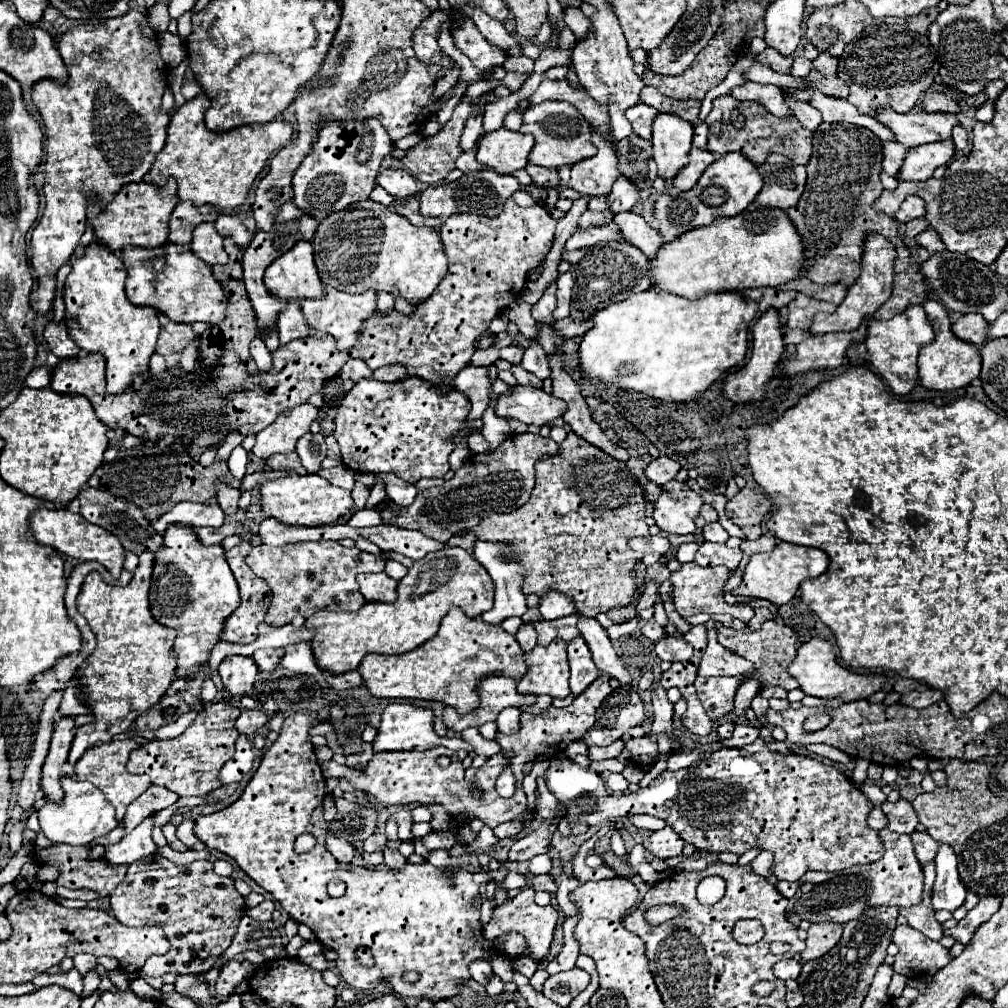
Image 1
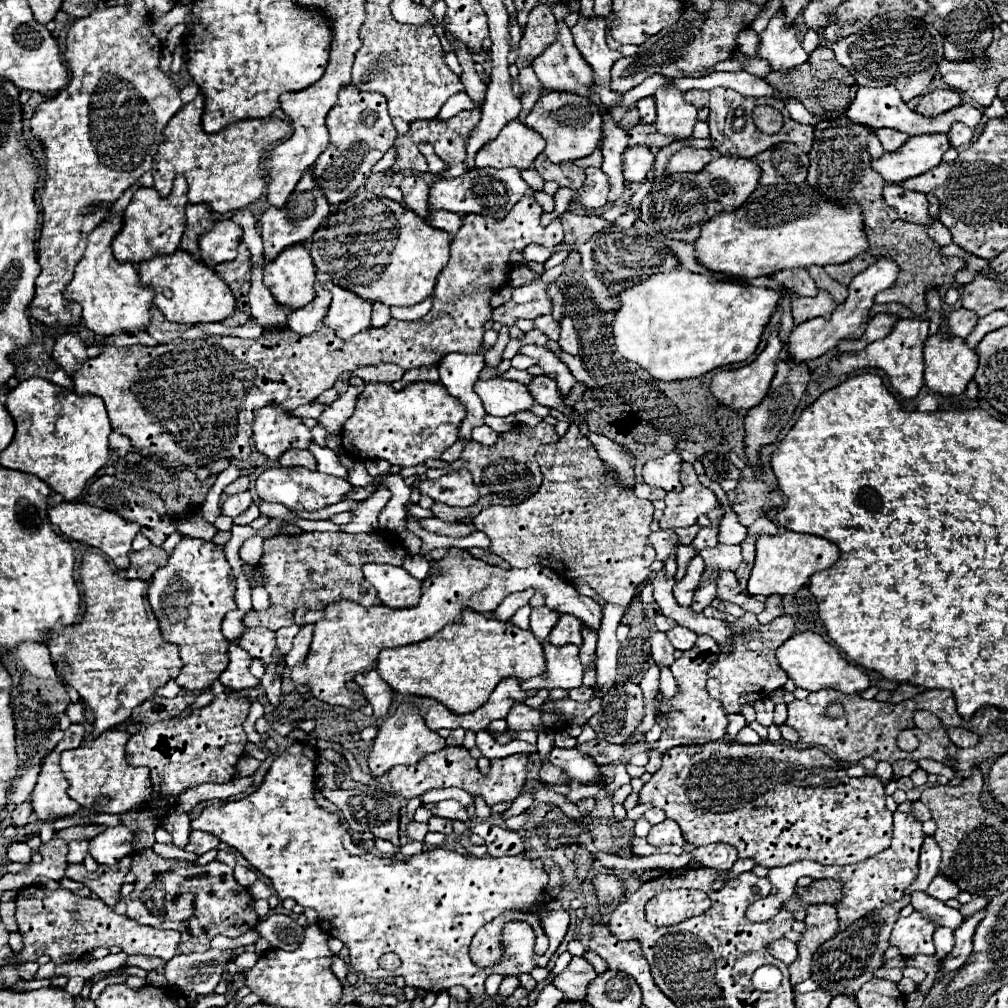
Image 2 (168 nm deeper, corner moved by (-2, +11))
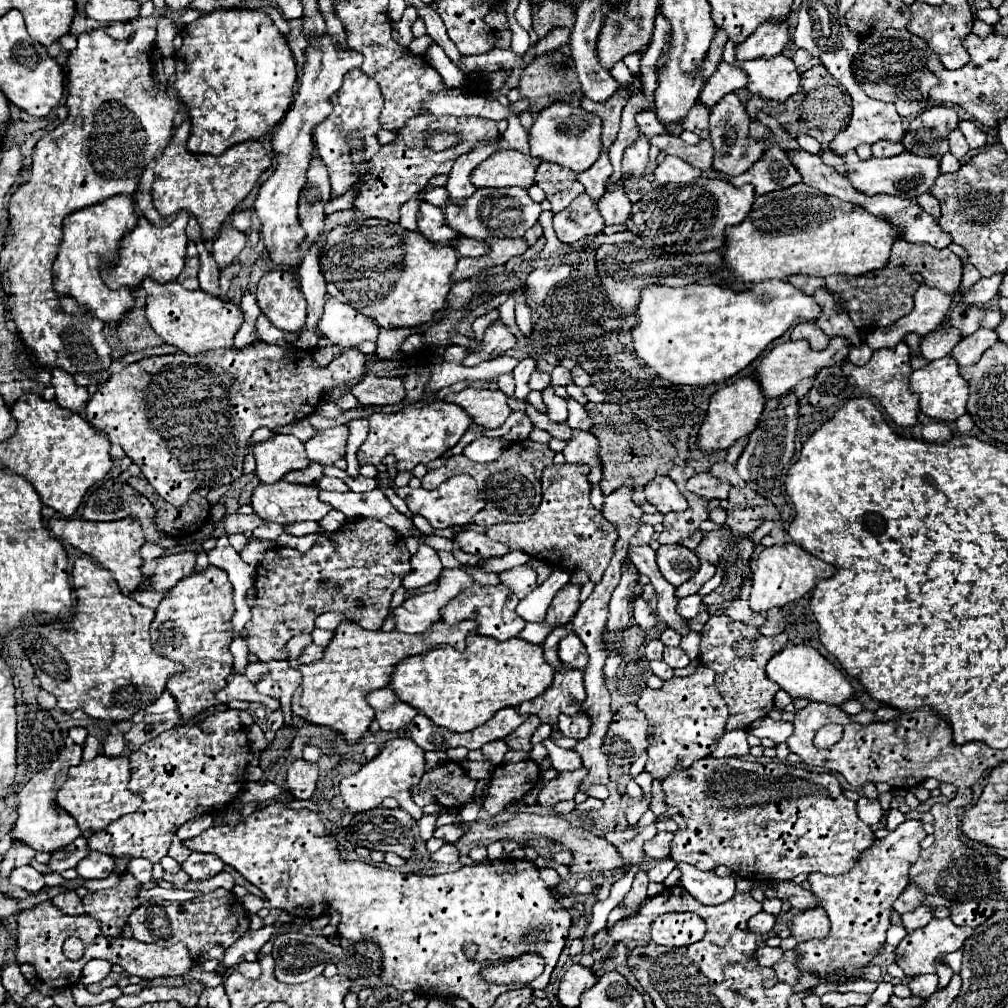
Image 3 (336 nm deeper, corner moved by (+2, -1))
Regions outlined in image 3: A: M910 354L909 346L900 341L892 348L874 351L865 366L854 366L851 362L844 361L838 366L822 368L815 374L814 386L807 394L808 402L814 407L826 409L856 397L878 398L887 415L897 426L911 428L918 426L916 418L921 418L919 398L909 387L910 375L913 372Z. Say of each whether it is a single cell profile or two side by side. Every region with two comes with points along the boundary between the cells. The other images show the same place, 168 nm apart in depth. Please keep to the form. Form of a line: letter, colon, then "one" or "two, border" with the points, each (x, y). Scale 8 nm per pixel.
A: one

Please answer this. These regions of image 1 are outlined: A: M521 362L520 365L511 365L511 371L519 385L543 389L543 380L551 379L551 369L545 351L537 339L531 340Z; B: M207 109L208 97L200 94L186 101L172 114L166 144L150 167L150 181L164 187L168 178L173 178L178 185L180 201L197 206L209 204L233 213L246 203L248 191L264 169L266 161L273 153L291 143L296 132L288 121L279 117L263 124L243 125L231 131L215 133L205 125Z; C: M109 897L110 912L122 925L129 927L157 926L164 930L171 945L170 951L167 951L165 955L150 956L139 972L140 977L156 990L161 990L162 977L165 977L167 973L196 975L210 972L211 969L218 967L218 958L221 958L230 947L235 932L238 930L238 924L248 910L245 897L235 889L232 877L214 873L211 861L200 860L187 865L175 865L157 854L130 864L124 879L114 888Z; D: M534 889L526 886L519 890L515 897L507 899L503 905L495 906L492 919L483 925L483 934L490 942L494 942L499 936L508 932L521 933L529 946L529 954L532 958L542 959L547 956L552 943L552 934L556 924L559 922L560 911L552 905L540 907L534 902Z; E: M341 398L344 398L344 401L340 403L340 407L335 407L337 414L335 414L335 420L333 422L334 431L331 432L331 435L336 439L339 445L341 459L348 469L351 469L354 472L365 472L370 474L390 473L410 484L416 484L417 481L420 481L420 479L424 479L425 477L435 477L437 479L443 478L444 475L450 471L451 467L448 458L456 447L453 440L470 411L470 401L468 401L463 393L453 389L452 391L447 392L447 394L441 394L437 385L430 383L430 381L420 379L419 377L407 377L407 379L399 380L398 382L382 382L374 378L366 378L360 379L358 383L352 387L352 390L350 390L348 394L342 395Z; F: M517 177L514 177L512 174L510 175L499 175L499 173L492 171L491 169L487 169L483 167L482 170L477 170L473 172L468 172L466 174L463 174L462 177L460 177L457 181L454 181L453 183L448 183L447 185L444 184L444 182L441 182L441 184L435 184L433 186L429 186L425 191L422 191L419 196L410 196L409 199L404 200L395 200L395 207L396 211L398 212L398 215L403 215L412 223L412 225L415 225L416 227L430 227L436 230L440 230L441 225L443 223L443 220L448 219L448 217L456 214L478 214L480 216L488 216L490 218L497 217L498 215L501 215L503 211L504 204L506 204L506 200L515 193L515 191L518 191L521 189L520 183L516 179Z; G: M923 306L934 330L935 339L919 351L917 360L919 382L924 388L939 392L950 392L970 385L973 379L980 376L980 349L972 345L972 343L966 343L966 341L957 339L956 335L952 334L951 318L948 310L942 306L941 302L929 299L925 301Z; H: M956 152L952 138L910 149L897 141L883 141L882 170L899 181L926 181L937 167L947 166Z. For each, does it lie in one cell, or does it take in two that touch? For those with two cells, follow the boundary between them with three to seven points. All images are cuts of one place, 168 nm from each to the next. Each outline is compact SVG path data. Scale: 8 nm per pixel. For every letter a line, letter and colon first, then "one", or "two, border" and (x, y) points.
A: two, border (520, 364), (532, 373), (543, 379)
B: one
C: one
D: one
E: one
F: two, border (419, 196), (419, 211), (424, 216), (438, 217), (442, 220)
G: one
H: two, border (907, 149), (897, 172), (897, 177)

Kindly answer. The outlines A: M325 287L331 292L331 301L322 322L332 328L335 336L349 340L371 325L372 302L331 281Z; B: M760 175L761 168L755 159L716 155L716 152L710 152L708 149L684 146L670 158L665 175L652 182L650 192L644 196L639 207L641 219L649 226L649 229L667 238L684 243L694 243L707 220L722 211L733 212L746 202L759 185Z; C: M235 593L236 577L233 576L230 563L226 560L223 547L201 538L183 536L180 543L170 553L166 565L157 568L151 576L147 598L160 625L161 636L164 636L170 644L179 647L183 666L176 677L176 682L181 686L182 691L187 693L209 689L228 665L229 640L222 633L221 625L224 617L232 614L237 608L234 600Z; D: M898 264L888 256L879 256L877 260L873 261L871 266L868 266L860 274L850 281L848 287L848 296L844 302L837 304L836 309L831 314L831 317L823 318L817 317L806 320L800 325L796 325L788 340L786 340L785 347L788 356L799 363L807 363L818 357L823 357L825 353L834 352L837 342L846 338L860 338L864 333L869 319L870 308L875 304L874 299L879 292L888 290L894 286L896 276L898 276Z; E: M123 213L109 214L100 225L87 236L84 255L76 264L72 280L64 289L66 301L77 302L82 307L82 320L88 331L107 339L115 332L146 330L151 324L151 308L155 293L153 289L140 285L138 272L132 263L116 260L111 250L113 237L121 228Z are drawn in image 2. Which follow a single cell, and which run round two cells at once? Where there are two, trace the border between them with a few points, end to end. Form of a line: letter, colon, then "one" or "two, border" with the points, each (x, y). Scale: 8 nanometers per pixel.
A: one
B: two, border (716, 156), (698, 171), (674, 174), (666, 172)
C: one
D: one
E: one

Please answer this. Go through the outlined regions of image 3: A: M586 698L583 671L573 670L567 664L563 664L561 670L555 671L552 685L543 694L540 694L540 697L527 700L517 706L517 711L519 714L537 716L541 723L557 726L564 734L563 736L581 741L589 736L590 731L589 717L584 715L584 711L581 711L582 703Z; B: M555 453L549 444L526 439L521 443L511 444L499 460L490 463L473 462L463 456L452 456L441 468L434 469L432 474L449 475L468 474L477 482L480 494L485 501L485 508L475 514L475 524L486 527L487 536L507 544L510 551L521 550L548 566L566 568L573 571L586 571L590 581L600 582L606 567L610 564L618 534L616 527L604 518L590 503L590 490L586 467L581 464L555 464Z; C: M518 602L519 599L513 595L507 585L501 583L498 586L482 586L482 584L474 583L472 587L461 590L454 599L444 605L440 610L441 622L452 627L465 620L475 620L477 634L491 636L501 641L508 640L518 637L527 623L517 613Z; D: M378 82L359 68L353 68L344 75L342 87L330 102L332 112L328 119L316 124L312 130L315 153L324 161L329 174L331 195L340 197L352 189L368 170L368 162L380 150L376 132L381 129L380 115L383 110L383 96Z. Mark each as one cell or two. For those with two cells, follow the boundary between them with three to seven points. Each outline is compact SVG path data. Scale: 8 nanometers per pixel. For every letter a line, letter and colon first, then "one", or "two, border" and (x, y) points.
A: two, border (581, 711), (573, 715), (562, 714), (558, 718), (556, 725)
B: two, border (552, 463), (542, 472), (540, 503), (528, 519), (486, 527)
C: one
D: one

